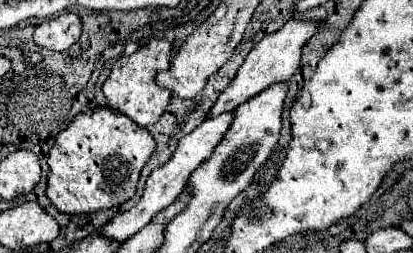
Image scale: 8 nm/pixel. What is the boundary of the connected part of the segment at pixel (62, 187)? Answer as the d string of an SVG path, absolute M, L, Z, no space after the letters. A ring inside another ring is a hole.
M113 109L85 111L57 135L49 151L49 177L45 195L59 213L81 215L117 207L137 191L143 165L155 151L155 141L129 117Z

